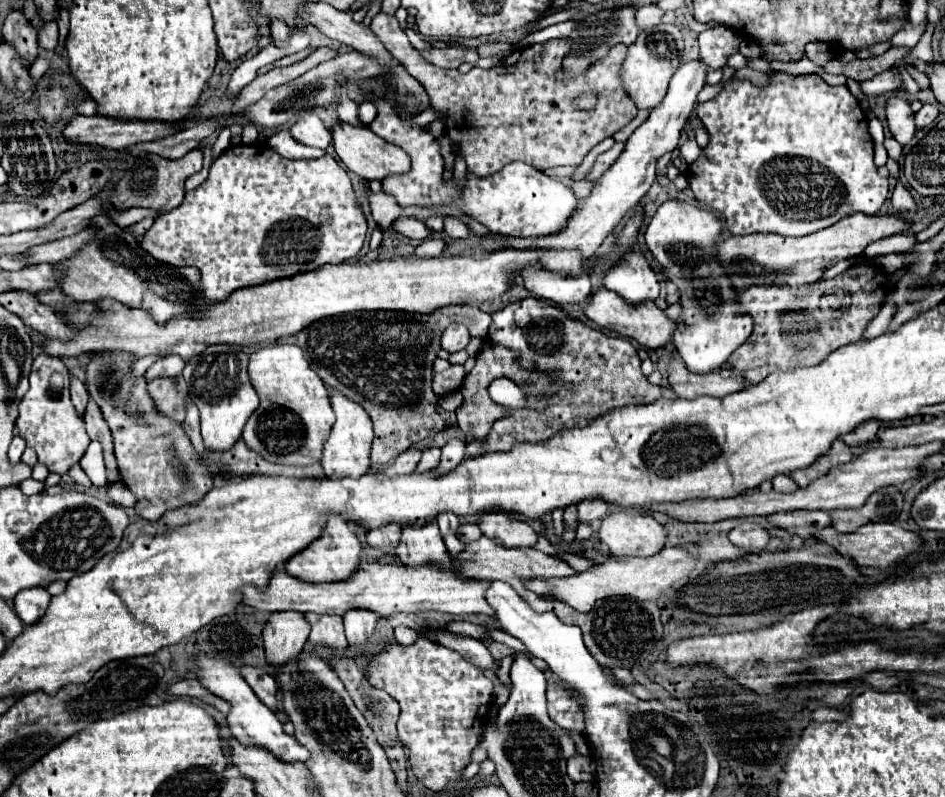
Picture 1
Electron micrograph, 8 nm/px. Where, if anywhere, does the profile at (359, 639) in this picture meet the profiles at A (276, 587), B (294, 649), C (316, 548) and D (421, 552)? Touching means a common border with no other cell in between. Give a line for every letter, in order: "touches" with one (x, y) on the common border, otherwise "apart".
A: touches (364, 609)
B: apart
C: apart
D: apart

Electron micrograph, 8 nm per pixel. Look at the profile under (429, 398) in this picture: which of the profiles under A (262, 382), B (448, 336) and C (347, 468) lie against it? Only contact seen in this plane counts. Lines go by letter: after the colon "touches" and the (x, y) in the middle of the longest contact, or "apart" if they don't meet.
A: touches (307, 361)
B: touches (451, 324)
C: touches (354, 402)

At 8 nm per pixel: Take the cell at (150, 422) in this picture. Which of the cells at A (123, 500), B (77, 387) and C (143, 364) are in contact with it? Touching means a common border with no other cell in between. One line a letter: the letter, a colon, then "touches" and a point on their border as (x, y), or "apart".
A: touches (130, 492)
B: touches (86, 389)
C: touches (133, 370)

